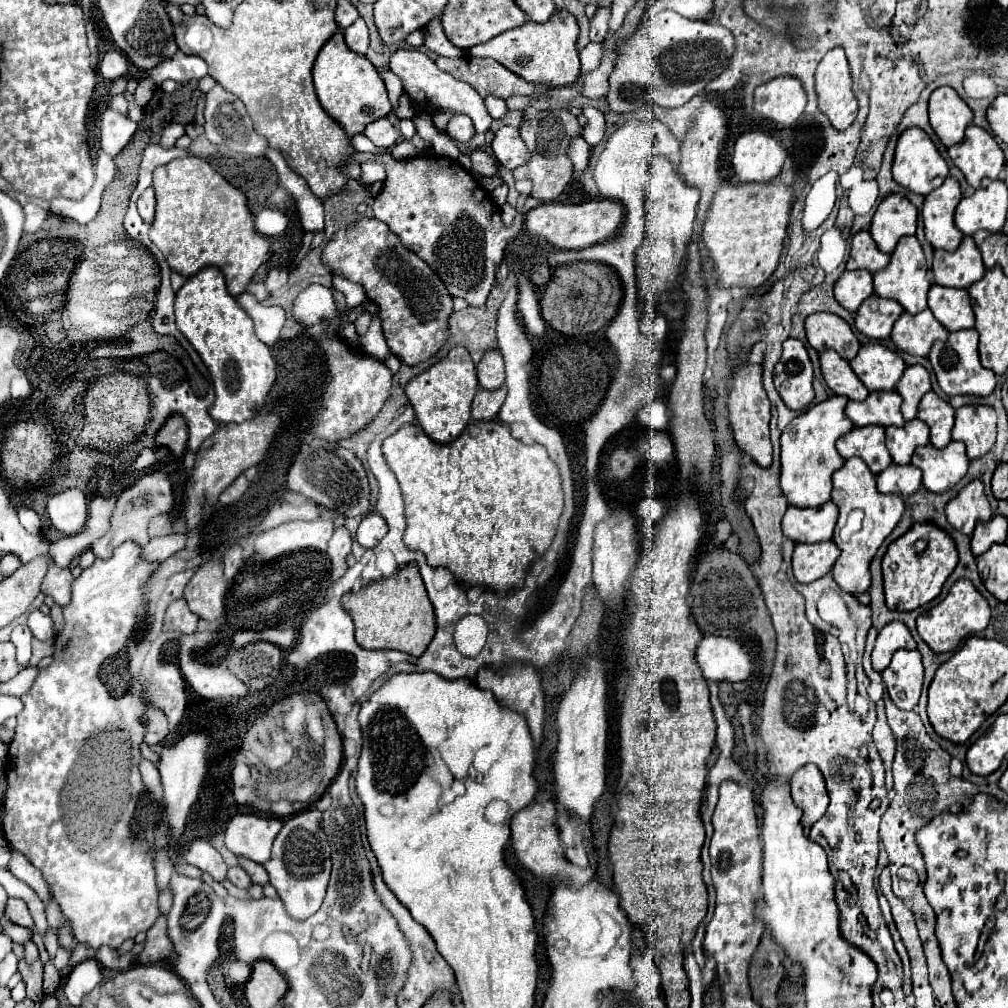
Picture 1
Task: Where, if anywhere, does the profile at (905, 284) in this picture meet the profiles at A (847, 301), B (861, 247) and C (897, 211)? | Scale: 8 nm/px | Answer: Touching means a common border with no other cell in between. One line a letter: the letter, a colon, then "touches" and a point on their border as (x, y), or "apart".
A: touches (872, 283)
B: touches (885, 265)
C: touches (898, 240)

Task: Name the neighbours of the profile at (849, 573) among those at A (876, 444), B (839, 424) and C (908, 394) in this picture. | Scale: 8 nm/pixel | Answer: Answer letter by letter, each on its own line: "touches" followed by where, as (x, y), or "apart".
A: touches (864, 461)
B: touches (831, 479)
C: apart

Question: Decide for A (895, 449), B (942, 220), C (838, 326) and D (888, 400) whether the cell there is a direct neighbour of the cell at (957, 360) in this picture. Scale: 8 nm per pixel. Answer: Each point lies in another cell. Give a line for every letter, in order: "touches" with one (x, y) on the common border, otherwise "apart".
A: apart
B: apart
C: apart
D: apart

